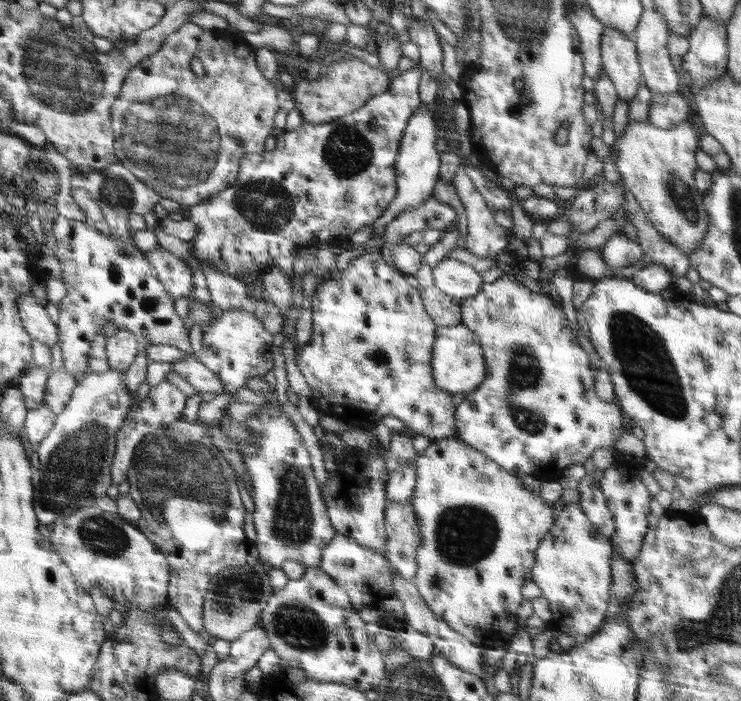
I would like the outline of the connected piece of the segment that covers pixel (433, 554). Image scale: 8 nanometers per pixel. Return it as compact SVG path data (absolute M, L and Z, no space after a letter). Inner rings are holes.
M454 436L432 440L422 455L417 456L415 464L417 466L417 479L415 493L410 502L419 526L421 543L418 545L416 551L417 573L412 581L417 586L422 600L426 602L426 606L430 608L430 611L438 619L446 622L449 628L452 628L458 634L462 634L464 638L470 640L470 642L476 644L481 649L508 647L511 644L512 638L521 629L520 624L518 624L518 609L524 598L520 590L522 590L524 584L532 581L531 568L535 561L535 552L539 547L540 541L554 524L554 519L558 512L556 506L552 507L546 504L542 497L534 495L524 487L522 481L520 481L520 477L506 472L506 470L500 468L494 460L488 458L483 452L468 446L465 442L456 439Z

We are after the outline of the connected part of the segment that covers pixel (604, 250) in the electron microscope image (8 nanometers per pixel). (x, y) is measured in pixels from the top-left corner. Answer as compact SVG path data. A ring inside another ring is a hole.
M614 235L600 250L600 255L611 270L621 270L645 260L639 243L633 242L625 235Z

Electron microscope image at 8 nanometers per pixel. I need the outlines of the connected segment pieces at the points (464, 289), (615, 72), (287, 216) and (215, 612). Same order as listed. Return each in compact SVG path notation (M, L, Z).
M454 258L442 260L431 268L433 286L450 295L455 302L476 296L483 285L481 274L470 264Z
M605 26L601 38L601 61L617 98L629 104L642 83L634 34Z
M420 66L402 71L398 76L391 78L388 89L382 92L382 94L369 98L363 104L362 108L323 124L313 124L308 121L303 121L297 130L292 130L292 132L285 130L283 139L276 140L275 150L271 152L254 153L251 156L246 154L240 162L237 180L233 185L226 188L223 192L220 192L218 195L206 200L203 204L188 208L189 212L186 218L191 220L194 224L197 224L197 235L190 240L192 256L198 260L198 263L212 265L216 267L218 271L244 281L249 277L250 273L268 268L268 266L273 266L277 258L288 258L300 247L320 246L335 237L351 237L354 232L358 232L358 230L364 228L366 224L373 224L377 218L382 216L386 207L390 206L390 202L393 202L394 198L396 198L396 192L398 192L395 176L396 169L394 169L393 166L396 164L396 158L400 150L400 142L402 136L404 136L404 130L408 125L408 121L410 121L410 117L414 115L414 111L421 105L421 100L419 99L420 79Z
M258 561L252 567L246 564L241 567L223 568L216 576L213 576L204 596L204 631L216 639L228 642L250 631L256 625L259 615L268 604L270 594L274 591L270 586L268 571L268 566Z

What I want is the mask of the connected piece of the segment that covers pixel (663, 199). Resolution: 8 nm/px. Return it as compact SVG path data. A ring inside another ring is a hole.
M650 120L629 121L612 148L626 192L634 196L648 222L686 257L697 250L709 227L709 216L694 181L698 150L698 134L687 120L668 130L652 125Z

